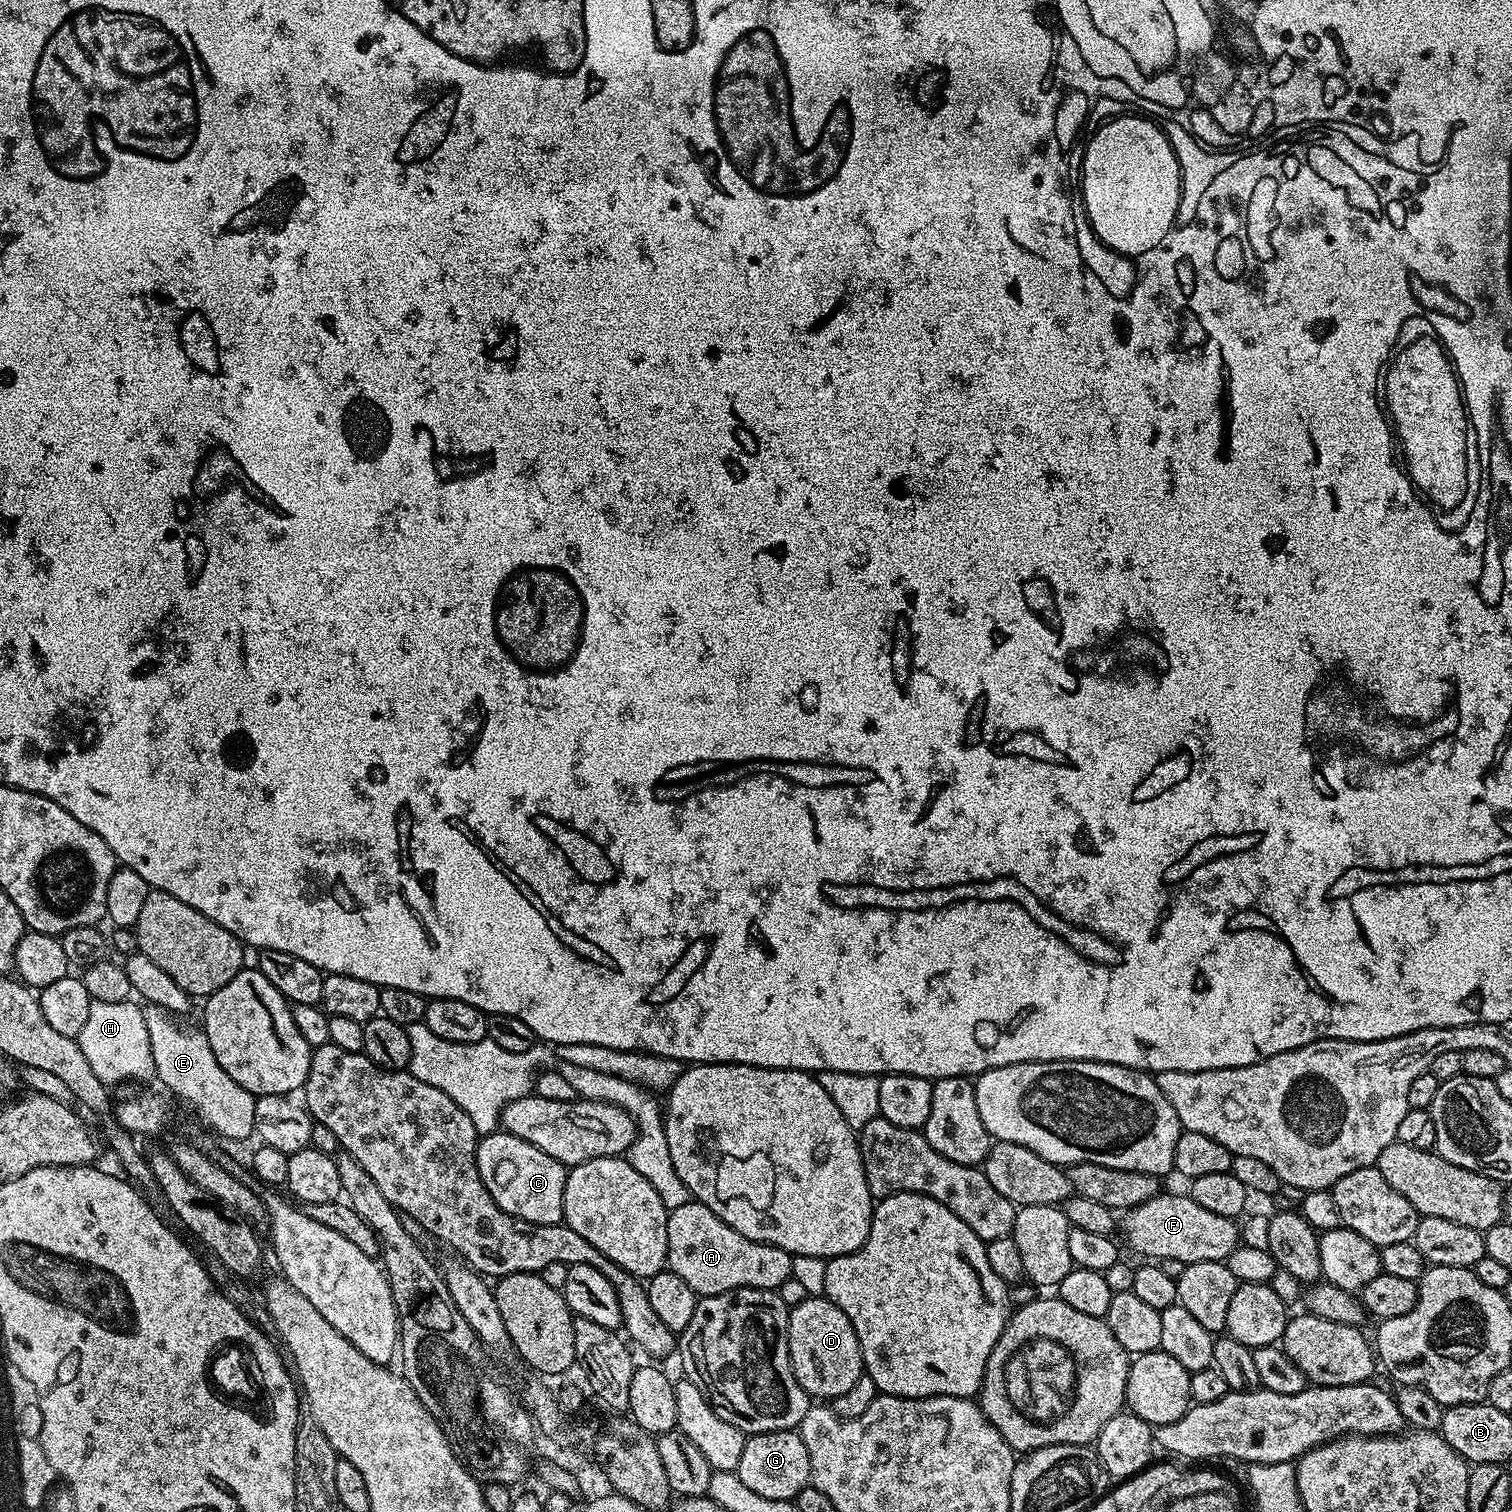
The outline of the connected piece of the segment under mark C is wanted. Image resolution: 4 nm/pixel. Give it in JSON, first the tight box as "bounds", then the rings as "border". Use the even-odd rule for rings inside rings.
{"bounds":[476,1130,568,1224],"border":[[[503,1130],[489,1132],[477,1139],[476,1165],[486,1190],[490,1190],[490,1198],[494,1198],[506,1214],[531,1224],[563,1221],[568,1168],[550,1158],[550,1154],[542,1154],[538,1146],[530,1146],[530,1142],[522,1142],[522,1138],[514,1138],[514,1134]]]}

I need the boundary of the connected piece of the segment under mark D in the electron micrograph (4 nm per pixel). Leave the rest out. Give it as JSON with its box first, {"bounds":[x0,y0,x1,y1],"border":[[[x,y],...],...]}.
{"bounds":[788,1296,865,1402],"border":[[[809,1296],[802,1302],[791,1305],[788,1310],[788,1353],[790,1354],[790,1366],[794,1370],[794,1378],[798,1386],[810,1398],[820,1402],[830,1402],[838,1398],[838,1394],[846,1394],[846,1390],[852,1389],[854,1382],[858,1382],[860,1376],[865,1375],[864,1359],[858,1342],[858,1334],[854,1334],[854,1326],[838,1306],[829,1300],[827,1296]]]}

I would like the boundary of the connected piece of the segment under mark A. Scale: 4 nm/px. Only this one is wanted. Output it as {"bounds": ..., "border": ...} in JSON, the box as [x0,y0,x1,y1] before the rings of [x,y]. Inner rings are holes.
{"bounds":[666,1202,792,1297],"border":[[[689,1202],[686,1206],[678,1206],[669,1211],[666,1222],[666,1246],[668,1247],[667,1271],[678,1274],[678,1278],[682,1278],[682,1282],[686,1282],[686,1286],[690,1286],[690,1290],[694,1290],[697,1297],[713,1296],[739,1288],[779,1290],[782,1282],[792,1279],[792,1253],[778,1246],[763,1244],[738,1234],[734,1226],[722,1222],[722,1218],[718,1218],[718,1214],[714,1214],[714,1210],[710,1210],[704,1204]]]}

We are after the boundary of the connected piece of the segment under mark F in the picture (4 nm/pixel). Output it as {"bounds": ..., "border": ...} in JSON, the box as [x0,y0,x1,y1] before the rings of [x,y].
{"bounds":[1122,1194,1242,1265],"border":[[[1161,1194],[1150,1198],[1150,1202],[1142,1202],[1142,1206],[1127,1209],[1122,1216],[1122,1232],[1124,1228],[1124,1236],[1134,1251],[1156,1262],[1178,1258],[1178,1262],[1185,1265],[1207,1260],[1227,1261],[1228,1255],[1242,1240],[1236,1225],[1235,1219],[1220,1217],[1198,1206],[1188,1194]]]}

